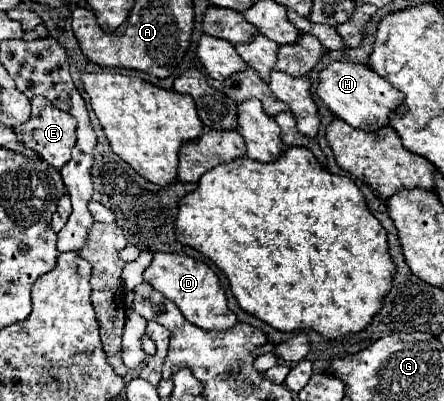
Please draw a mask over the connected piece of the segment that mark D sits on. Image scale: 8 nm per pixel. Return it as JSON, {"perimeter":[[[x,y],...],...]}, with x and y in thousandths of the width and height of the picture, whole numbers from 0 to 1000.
{"perimeter":[[[351,631],[338,666],[324,676],[324,701],[378,741],[387,756],[396,756],[410,786],[459,825],[509,825],[532,810],[532,786],[514,766],[486,681],[455,651],[441,651],[423,636]]]}

